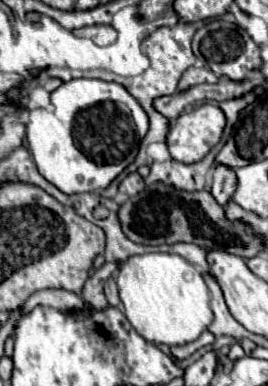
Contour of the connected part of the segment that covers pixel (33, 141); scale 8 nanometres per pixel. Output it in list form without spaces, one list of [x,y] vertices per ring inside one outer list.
[[[71,79],[51,93],[51,107],[33,109],[27,123],[27,145],[35,159],[39,173],[65,195],[101,191],[111,185],[115,177],[135,161],[139,151],[139,137],[135,129],[149,129],[149,119],[143,107],[119,83],[101,79]]]

